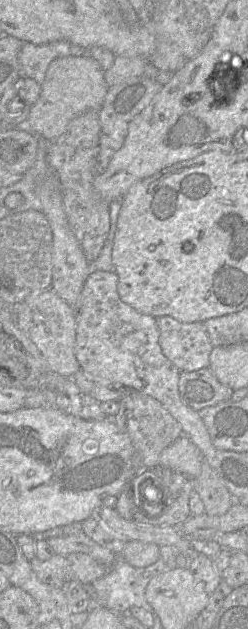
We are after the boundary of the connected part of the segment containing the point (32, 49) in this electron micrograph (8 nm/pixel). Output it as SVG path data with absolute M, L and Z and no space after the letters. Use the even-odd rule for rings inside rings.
M66 40L40 45L22 42L18 55L20 76L31 78L37 83L42 84L46 71L53 60L70 55L82 56L86 51L86 48Z

